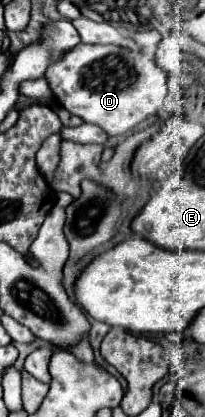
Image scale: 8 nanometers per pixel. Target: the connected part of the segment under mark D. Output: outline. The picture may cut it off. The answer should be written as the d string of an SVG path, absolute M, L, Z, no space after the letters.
M76 45L66 57L46 71L46 81L56 101L86 123L102 127L108 135L124 135L138 123L156 115L168 93L168 73L140 51L118 45Z

